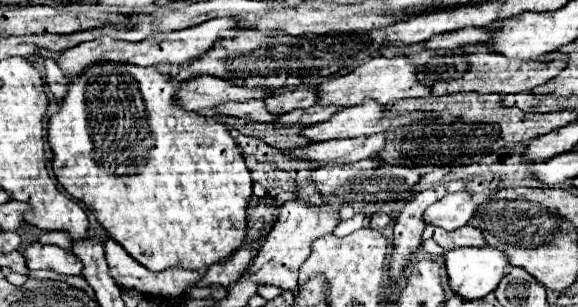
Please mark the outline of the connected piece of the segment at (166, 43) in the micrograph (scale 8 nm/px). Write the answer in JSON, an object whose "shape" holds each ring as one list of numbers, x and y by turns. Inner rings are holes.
{"shape":[[213,18,207,20,199,26,191,26,179,32,171,32,165,38,147,38,141,42,125,42,125,40,115,40,109,36,101,36,95,38,91,42,81,42,69,50,65,50,61,54,61,58,57,60,63,74,77,74,77,70,83,70,85,66,89,66,89,62,129,62,129,64,137,64,137,66,157,66,157,64,189,64,195,58,201,58,203,54,207,54,217,42,221,42,223,38,233,38,237,36,241,28,237,26,237,22,233,18]]}

